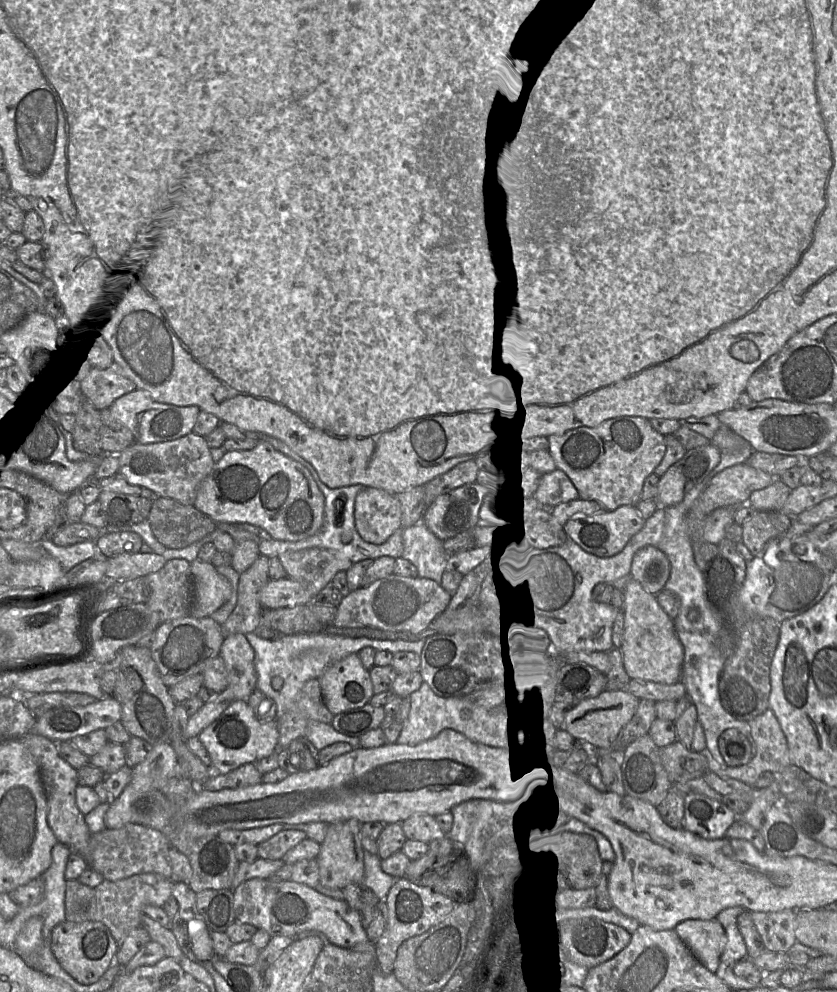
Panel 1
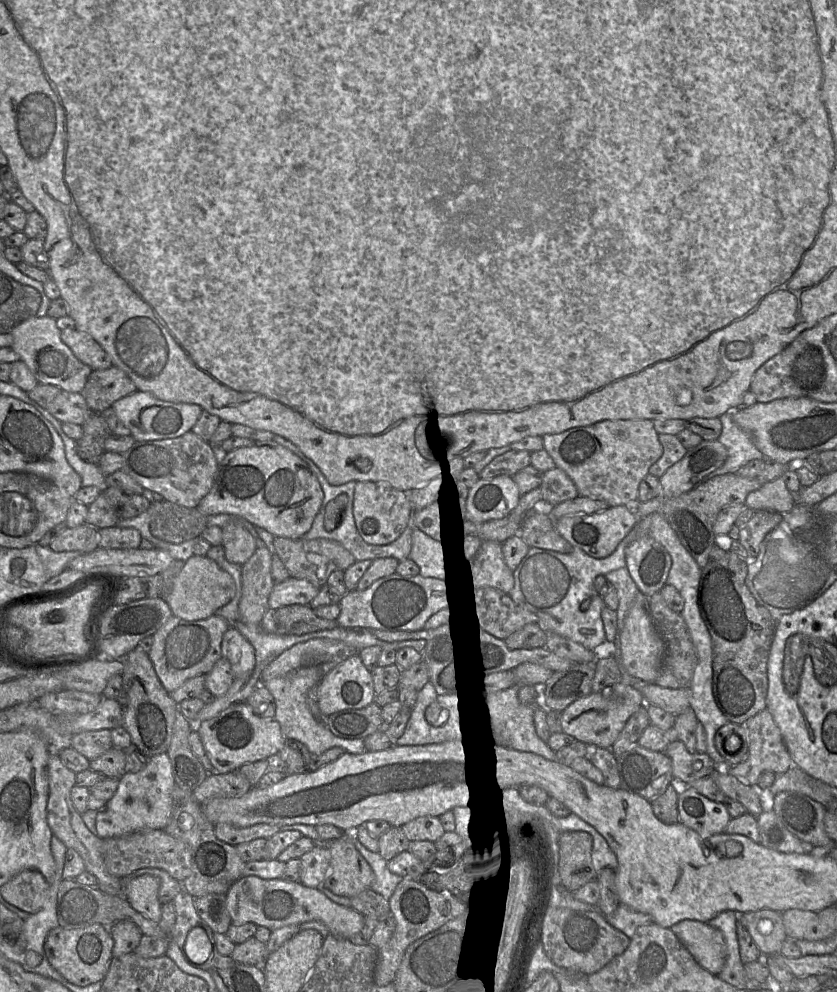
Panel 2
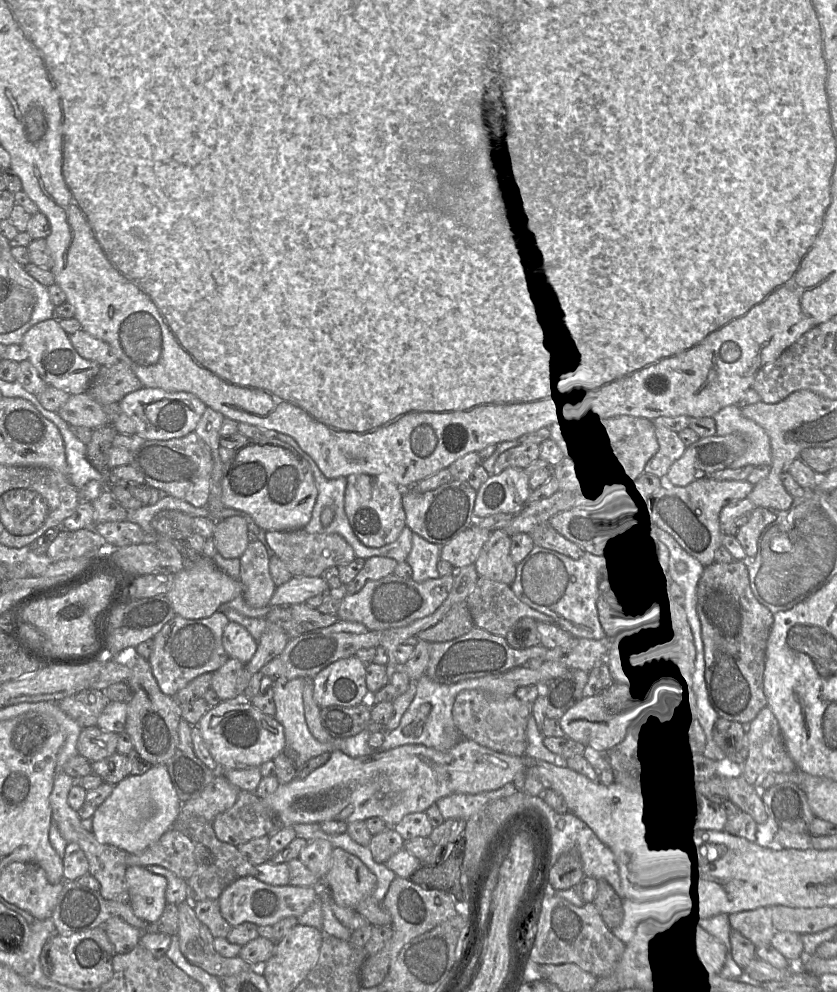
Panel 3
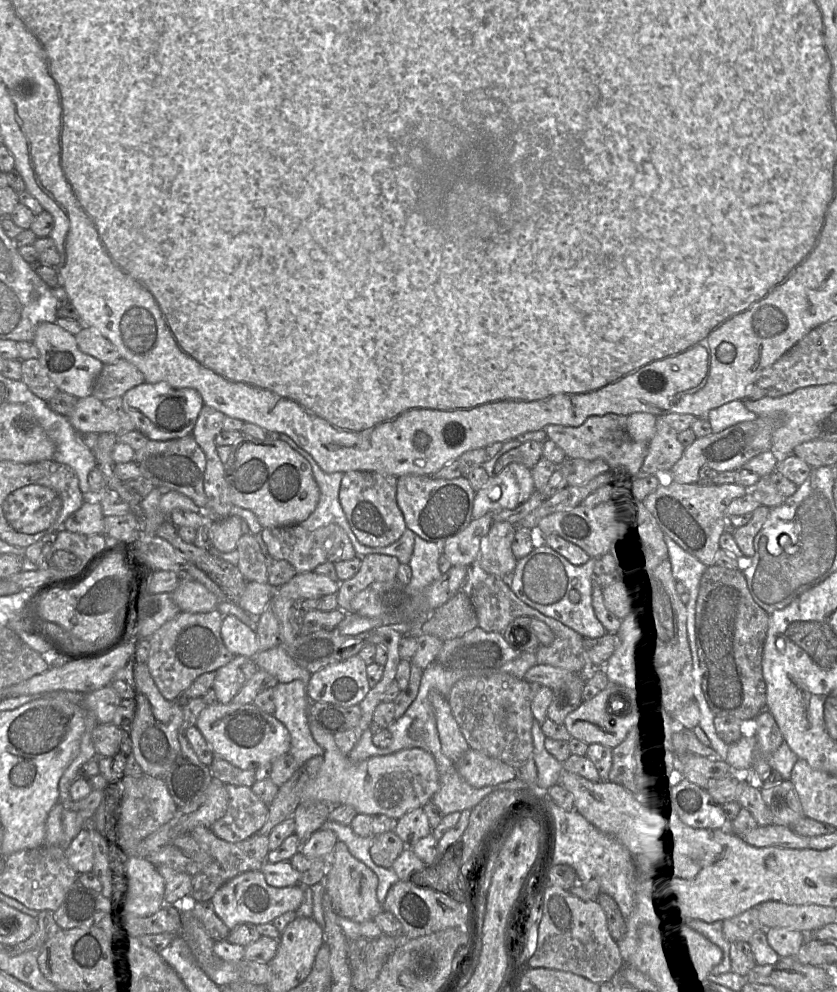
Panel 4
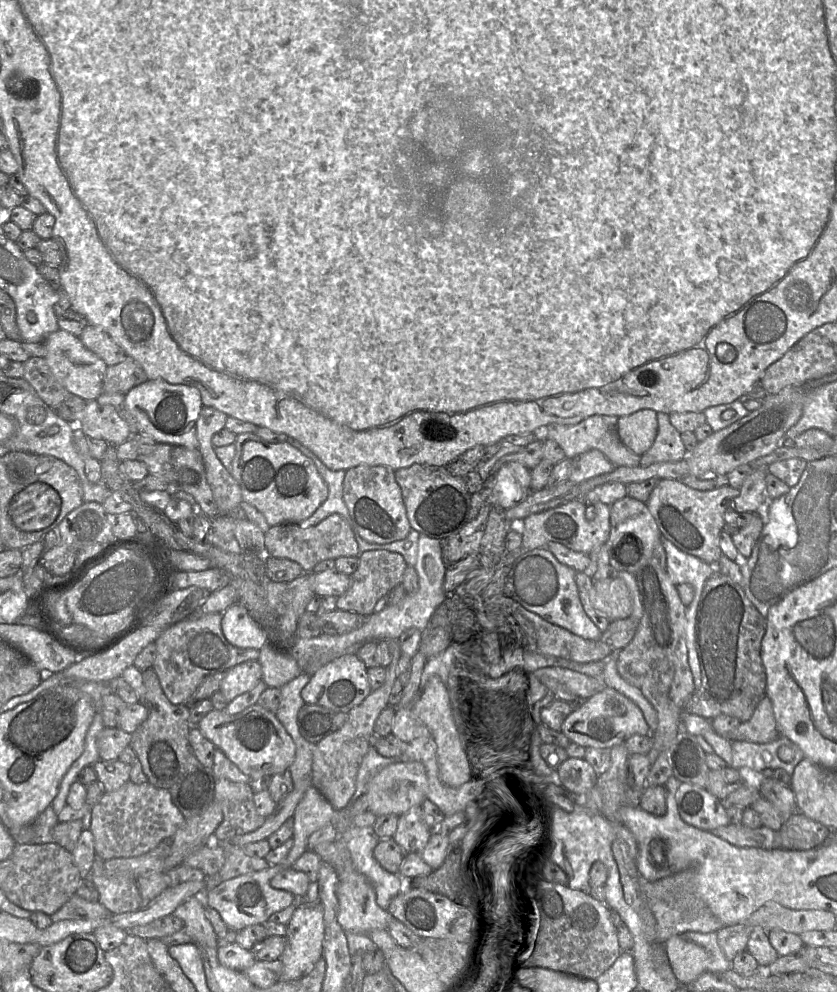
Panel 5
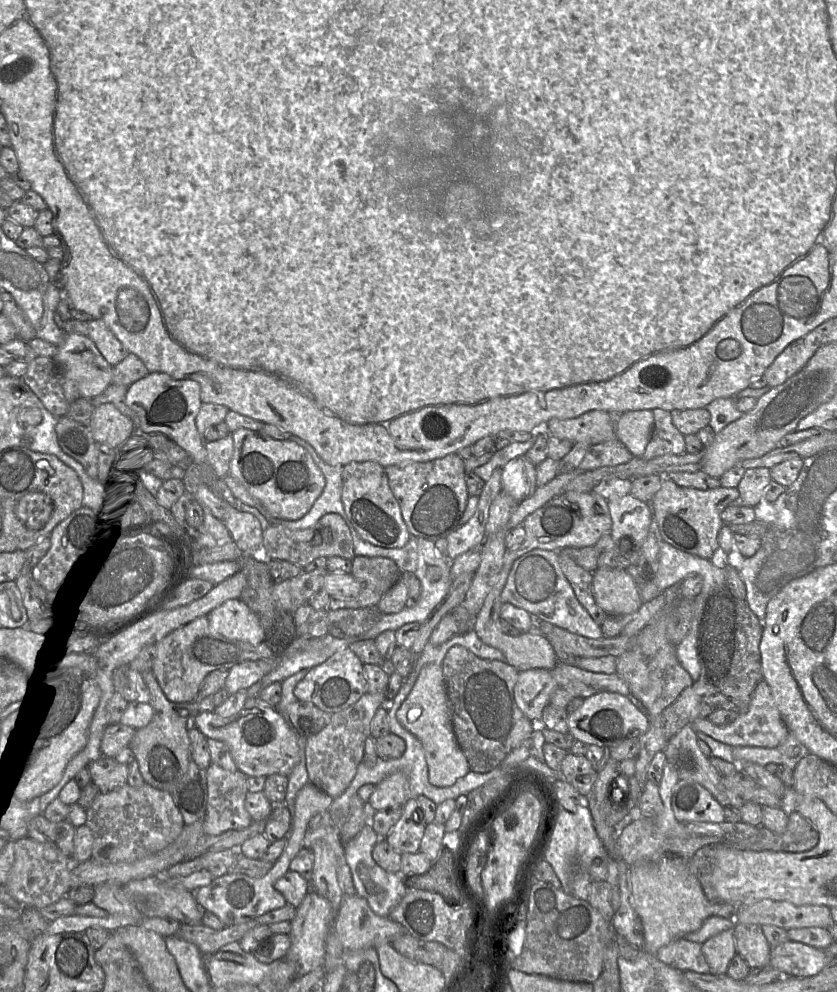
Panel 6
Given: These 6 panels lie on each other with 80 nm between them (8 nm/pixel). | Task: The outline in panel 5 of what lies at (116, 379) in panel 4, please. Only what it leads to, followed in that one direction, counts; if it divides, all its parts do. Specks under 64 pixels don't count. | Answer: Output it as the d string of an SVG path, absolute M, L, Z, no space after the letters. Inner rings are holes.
M126 357L118 364L107 366L103 379L103 393L126 394L147 380L142 366L133 358Z

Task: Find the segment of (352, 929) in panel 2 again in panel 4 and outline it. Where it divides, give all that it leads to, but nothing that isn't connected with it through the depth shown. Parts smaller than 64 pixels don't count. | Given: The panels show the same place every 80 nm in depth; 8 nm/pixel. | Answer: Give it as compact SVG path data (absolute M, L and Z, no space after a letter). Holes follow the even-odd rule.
M249 871L225 883L216 891L211 902L215 913L232 930L242 923L256 925L271 923L287 911L296 911L303 902L305 887L301 885L272 887L267 884L265 875L261 871Z

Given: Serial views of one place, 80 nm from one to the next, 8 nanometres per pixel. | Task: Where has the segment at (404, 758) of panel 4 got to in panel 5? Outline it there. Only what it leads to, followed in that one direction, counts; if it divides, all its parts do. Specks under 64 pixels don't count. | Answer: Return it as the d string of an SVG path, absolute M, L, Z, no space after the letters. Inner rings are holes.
M415 760L397 761L381 769L370 781L366 795L368 811L376 816L385 814L402 815L426 799L428 777L424 765Z

